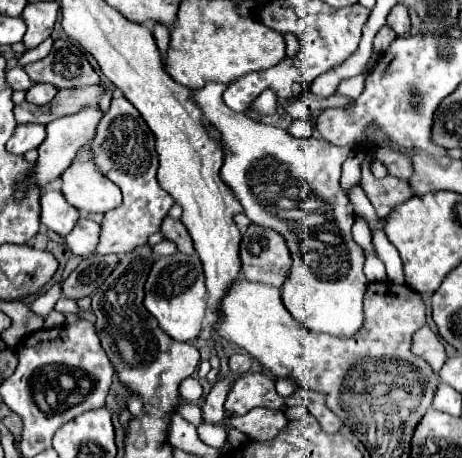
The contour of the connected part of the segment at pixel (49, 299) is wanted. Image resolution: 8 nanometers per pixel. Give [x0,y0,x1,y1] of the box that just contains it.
[30,285,62,317]

